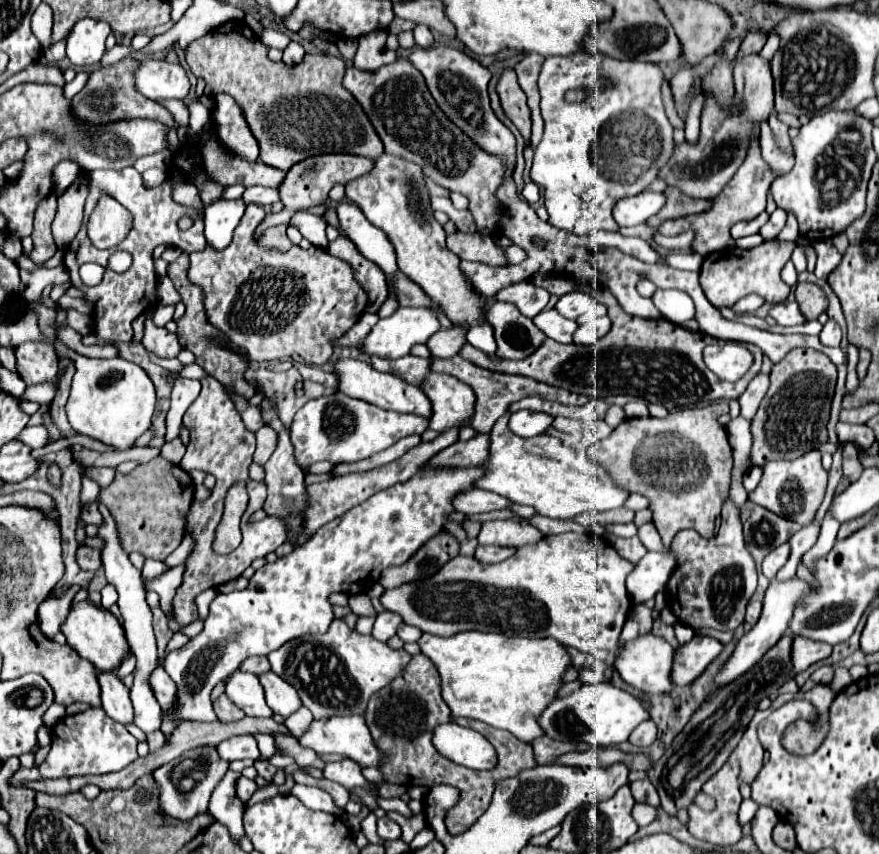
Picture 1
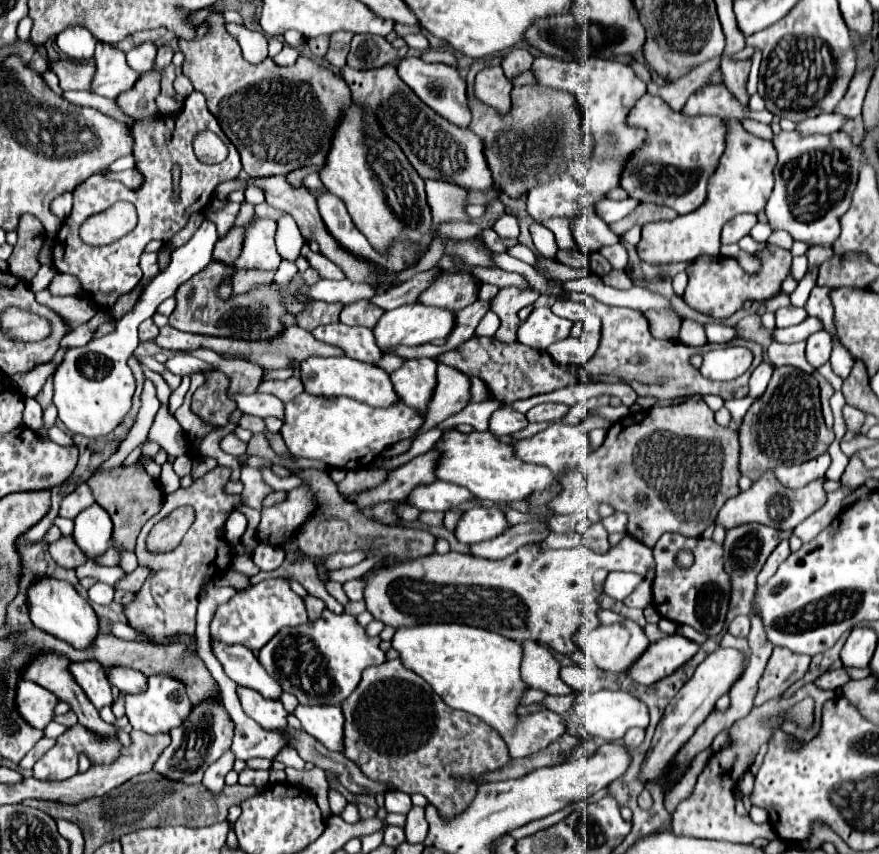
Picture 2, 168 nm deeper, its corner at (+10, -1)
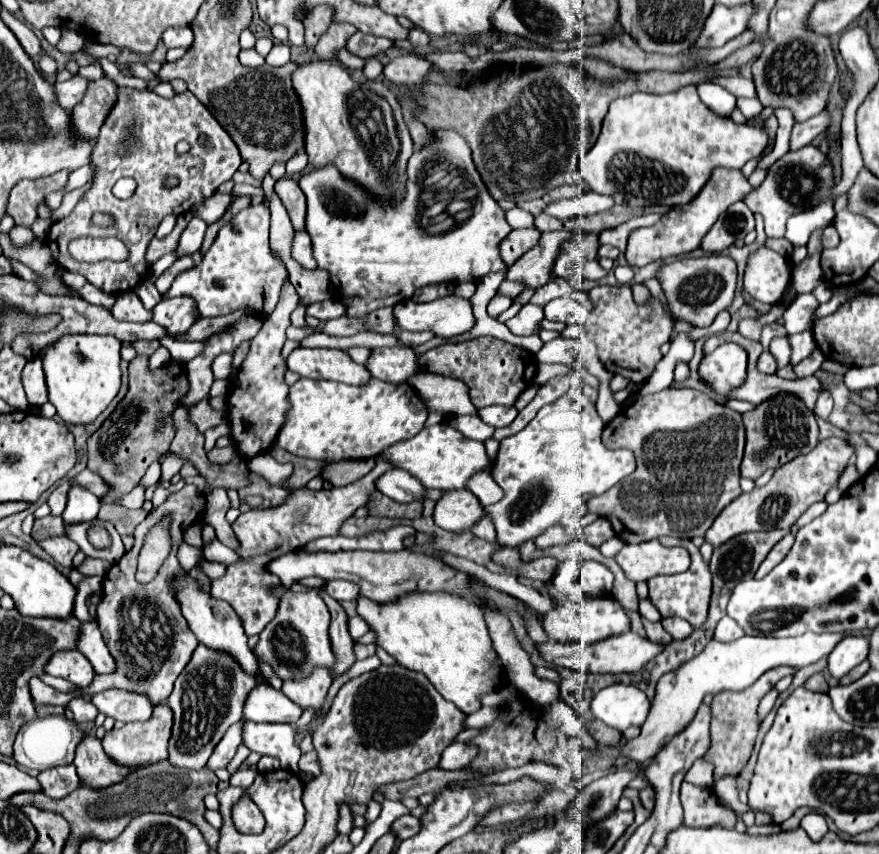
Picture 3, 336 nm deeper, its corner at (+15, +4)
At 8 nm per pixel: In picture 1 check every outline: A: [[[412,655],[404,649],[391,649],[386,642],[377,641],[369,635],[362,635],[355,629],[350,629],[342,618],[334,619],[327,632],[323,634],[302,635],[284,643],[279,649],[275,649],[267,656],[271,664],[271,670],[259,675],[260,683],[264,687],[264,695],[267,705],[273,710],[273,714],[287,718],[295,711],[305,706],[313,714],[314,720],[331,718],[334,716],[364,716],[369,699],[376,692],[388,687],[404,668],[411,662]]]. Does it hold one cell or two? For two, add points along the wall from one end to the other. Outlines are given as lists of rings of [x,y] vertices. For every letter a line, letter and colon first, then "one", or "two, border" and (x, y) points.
A: two, border (270, 670), (286, 680), (294, 688), (303, 705)

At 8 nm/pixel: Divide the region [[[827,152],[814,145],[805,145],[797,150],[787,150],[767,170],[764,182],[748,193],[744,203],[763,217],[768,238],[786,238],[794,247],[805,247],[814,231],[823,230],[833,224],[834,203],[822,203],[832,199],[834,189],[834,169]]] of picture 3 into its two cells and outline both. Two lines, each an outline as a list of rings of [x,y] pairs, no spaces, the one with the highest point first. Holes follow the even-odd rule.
[[[805,145],[797,150],[787,150],[778,160],[773,161],[767,170],[764,182],[754,191],[748,193],[744,203],[748,208],[763,217],[768,238],[785,238],[788,218],[820,206],[822,201],[832,199],[834,189],[834,169],[827,152],[814,145]]]
[[[820,203],[811,210],[796,213],[788,218],[785,238],[794,247],[805,247],[814,231],[823,230],[833,224],[835,211],[834,203]]]

